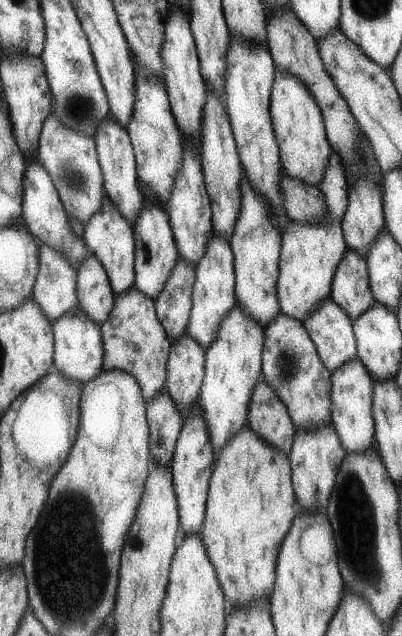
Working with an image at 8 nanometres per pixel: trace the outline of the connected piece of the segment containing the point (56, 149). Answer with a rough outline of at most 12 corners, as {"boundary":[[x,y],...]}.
{"boundary":[[50,101],[36,158],[83,226],[104,196],[92,136]]}

